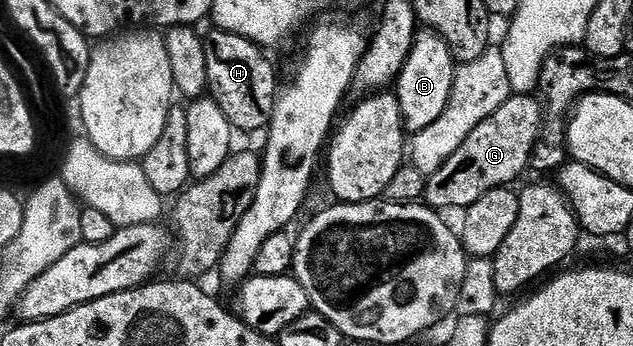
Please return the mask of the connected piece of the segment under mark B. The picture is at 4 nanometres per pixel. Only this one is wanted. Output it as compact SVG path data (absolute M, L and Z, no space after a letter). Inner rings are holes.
M416 31L415 45L397 81L403 126L408 133L416 134L425 130L445 112L446 104L450 100L450 91L453 90L456 67L457 62L449 46L436 32Z

